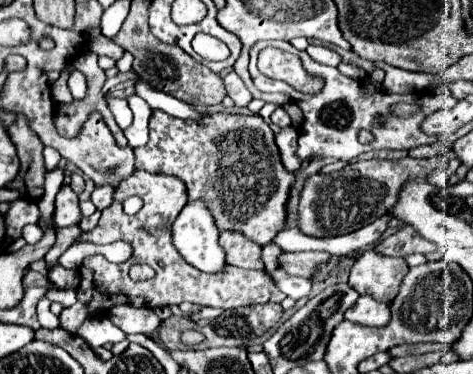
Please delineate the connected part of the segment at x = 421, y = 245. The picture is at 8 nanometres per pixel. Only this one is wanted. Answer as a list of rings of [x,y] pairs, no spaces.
[[[407,226],[403,230],[397,230],[393,236],[381,240],[375,250],[379,254],[385,254],[385,256],[407,256],[407,254],[413,254],[413,252],[419,252],[419,254],[427,254],[427,252],[433,252],[437,246],[427,242],[425,238],[421,238],[417,234],[415,228]]]

